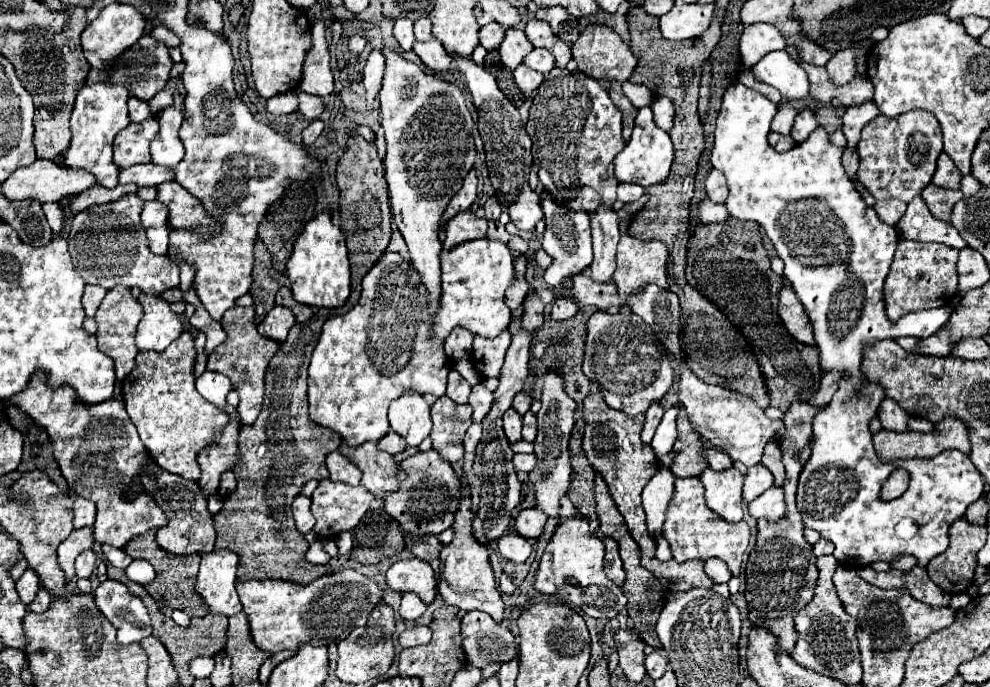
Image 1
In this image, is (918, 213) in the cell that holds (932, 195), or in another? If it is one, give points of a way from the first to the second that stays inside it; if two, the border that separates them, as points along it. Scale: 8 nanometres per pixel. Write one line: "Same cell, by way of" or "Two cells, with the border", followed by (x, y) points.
Two cells, with the border (921, 196), (927, 204), (929, 211), (937, 219), (952, 224)

